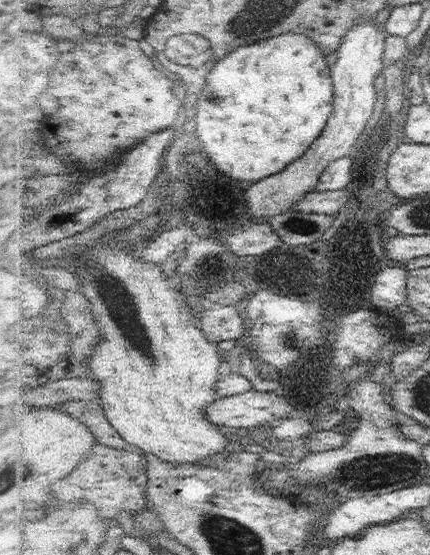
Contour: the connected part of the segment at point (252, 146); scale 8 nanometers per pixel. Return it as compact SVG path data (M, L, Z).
M284 33L258 45L242 46L218 62L199 96L199 114L193 126L218 169L247 186L253 185L306 156L328 127L335 97L332 66L328 65L322 46L310 35Z

